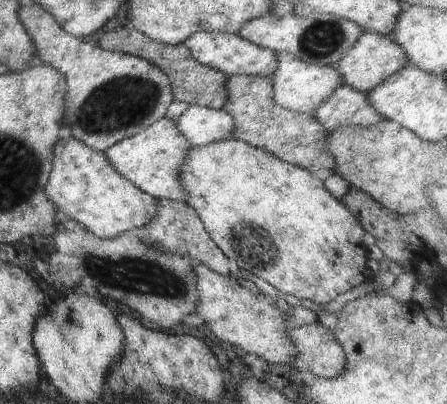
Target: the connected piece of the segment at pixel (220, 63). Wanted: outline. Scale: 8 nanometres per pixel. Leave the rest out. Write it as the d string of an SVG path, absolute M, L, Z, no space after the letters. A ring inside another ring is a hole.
M196 32L191 34L185 42L185 48L197 62L219 70L227 77L231 75L272 77L277 70L277 53L262 46L253 44L239 34L216 32Z

